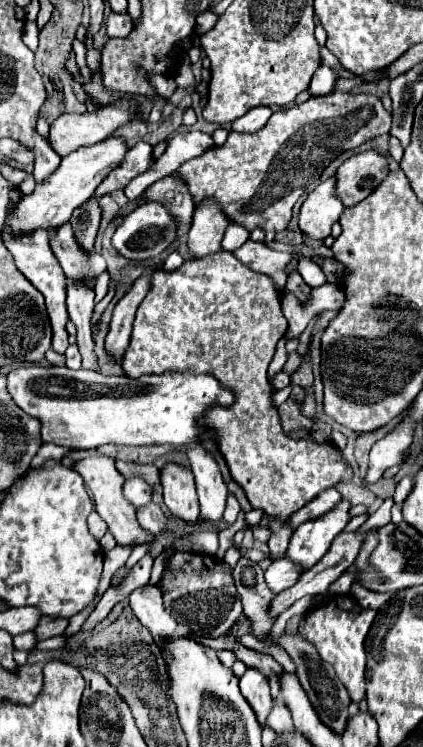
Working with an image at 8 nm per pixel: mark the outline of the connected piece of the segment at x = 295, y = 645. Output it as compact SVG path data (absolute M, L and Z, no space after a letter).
M283 633L283 637L277 641L291 657L293 661L297 663L297 677L301 679L301 685L307 693L307 697L311 699L313 707L317 709L317 713L321 715L321 721L327 725L327 727L333 727L333 731L343 731L345 729L345 723L349 719L349 713L347 713L347 707L351 703L347 691L345 691L345 685L337 679L333 667L329 667L325 661L321 661L321 657L317 655L315 647L311 643L307 643L305 639L297 637L297 633L293 635L287 635Z

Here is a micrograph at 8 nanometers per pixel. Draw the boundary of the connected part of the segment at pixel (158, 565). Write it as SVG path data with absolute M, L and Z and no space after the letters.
M166 548L159 556L156 557L151 571L151 578L149 581L151 585L157 586L157 583L164 570L165 560L169 556L169 554L170 549Z

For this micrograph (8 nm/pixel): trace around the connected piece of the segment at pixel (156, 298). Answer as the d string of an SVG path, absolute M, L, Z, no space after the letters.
M219 251L215 255L207 255L203 259L197 259L197 261L185 261L175 273L165 273L165 271L159 271L157 275L153 275L153 287L149 291L149 295L141 301L139 309L137 309L137 317L135 317L135 323L133 323L133 335L131 335L131 343L129 343L129 351L125 351L125 357L121 361L121 367L125 371L125 375L129 377L137 377L137 375L147 375L147 373L165 373L165 371L213 371L217 377L223 379L223 383L229 383L229 387L237 387L237 403L233 403L233 407L229 407L229 411L213 411L213 429L217 429L217 443L219 443L219 449L221 453L225 455L225 461L229 465L229 471L233 475L233 479L245 489L251 505L255 509L263 509L267 515L271 515L273 521L271 523L271 539L269 539L269 553L273 557L279 557L283 555L283 551L287 549L289 545L289 539L293 535L293 529L285 523L287 517L291 513L295 513L297 509L301 509L303 505L307 505L309 501L313 501L321 491L325 491L327 487L335 487L337 483L341 481L349 481L353 479L353 471L351 471L351 465L343 459L343 453L337 445L333 445L331 441L327 443L319 443L315 439L291 439L283 433L281 425L279 425L279 417L277 417L277 411L271 407L271 387L269 387L269 381L267 381L267 367L275 355L275 345L277 341L285 335L287 331L287 319L281 311L281 297L283 297L283 291L277 289L275 281L269 277L269 275L263 275L263 273L255 273L251 271L249 267L245 267L241 261L237 261L229 251Z

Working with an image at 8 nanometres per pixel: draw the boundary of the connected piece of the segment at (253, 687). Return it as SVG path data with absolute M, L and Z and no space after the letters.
M247 669L245 675L239 679L239 689L245 695L245 699L249 699L249 705L253 707L257 719L265 725L267 715L273 709L269 679L265 679L265 675L261 675L261 671L257 669Z

